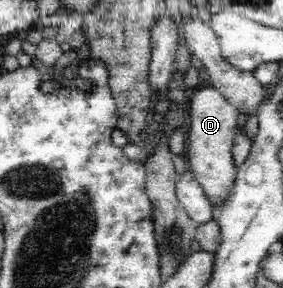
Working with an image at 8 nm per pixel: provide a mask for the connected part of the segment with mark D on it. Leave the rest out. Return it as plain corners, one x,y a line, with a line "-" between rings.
210,84
198,85
189,93
188,114
190,114
190,134
185,156
194,178
204,189
215,212
223,205
224,198
231,193
236,178
235,162
232,161
232,146
238,134
239,112
227,102
227,98

